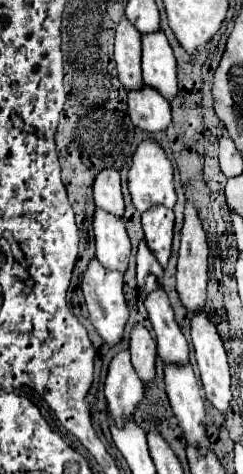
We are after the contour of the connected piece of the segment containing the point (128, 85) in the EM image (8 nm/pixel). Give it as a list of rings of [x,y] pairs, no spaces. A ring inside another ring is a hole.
[[[125,17],[115,31],[115,63],[121,85],[127,91],[141,89],[141,33]]]

